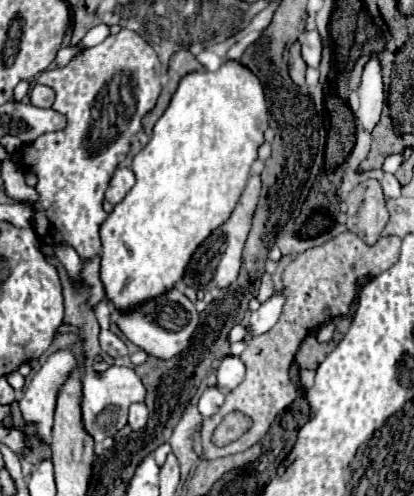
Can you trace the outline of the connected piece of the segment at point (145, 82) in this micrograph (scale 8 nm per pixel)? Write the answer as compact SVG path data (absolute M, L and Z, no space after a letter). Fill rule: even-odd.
M124 28L118 34L110 34L102 44L88 48L80 56L72 58L68 66L42 72L38 82L54 88L56 100L52 104L52 110L64 114L68 122L64 130L46 132L38 136L32 144L20 146L20 150L16 150L16 162L20 164L20 168L24 172L26 170L34 172L38 178L34 186L38 192L38 200L30 202L34 210L32 228L44 244L48 246L66 244L78 252L82 262L90 262L96 254L100 254L98 230L108 216L102 208L108 182L116 166L128 154L132 136L138 134L138 130L142 130L142 124L140 124L142 116L154 108L156 98L162 90L160 60L154 48L146 44L146 40L142 40L142 36Z

